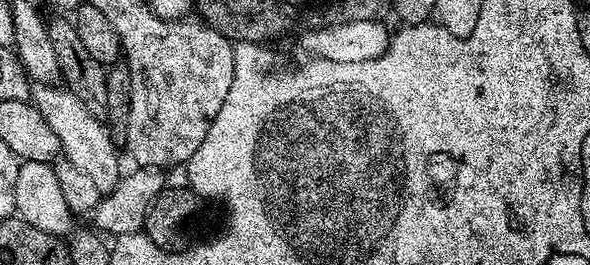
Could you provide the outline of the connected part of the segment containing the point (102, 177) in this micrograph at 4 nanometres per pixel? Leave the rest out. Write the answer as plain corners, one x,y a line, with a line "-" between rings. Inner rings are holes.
38,85
33,88
32,102
48,121
52,133
62,146
61,154
65,162
76,165
90,180
96,181
96,189
103,193
116,189
118,180
124,174
124,168
118,164
118,151
107,124
88,113
87,107
70,90
62,85

